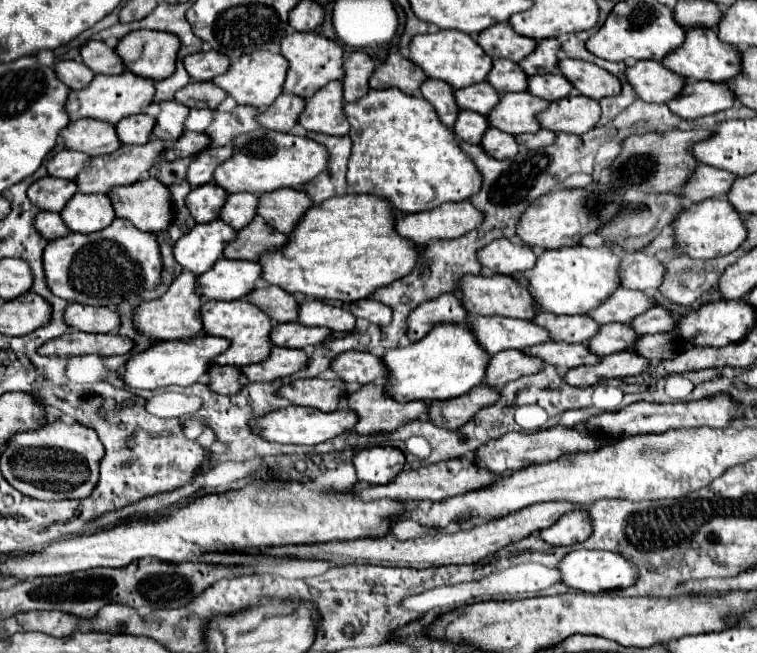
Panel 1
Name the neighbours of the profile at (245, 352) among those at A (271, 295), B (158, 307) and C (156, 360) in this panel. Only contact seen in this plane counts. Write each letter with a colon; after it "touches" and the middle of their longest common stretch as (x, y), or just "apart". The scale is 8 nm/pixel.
A: touches (260, 308)
B: touches (200, 317)
C: touches (219, 337)

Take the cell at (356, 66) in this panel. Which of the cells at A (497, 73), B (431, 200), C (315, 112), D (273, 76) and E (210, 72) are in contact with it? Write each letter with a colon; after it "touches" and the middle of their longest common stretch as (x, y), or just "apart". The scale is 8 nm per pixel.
A: apart
B: touches (359, 98)
C: touches (342, 92)
D: apart
E: apart

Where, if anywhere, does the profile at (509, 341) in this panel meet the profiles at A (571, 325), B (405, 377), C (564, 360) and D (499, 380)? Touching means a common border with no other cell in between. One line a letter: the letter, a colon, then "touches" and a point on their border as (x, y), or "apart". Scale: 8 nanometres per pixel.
A: touches (542, 327)
B: touches (476, 339)
C: touches (535, 344)
D: touches (505, 350)

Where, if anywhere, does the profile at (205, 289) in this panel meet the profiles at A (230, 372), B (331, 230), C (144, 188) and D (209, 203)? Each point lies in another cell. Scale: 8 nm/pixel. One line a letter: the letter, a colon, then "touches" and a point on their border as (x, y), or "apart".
A: apart
B: touches (261, 268)
C: apart
D: apart

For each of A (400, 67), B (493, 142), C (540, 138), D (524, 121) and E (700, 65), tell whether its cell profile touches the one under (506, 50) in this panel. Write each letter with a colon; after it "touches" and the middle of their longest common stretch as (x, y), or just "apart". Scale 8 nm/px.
A: apart
B: apart
C: apart
D: apart
E: apart

